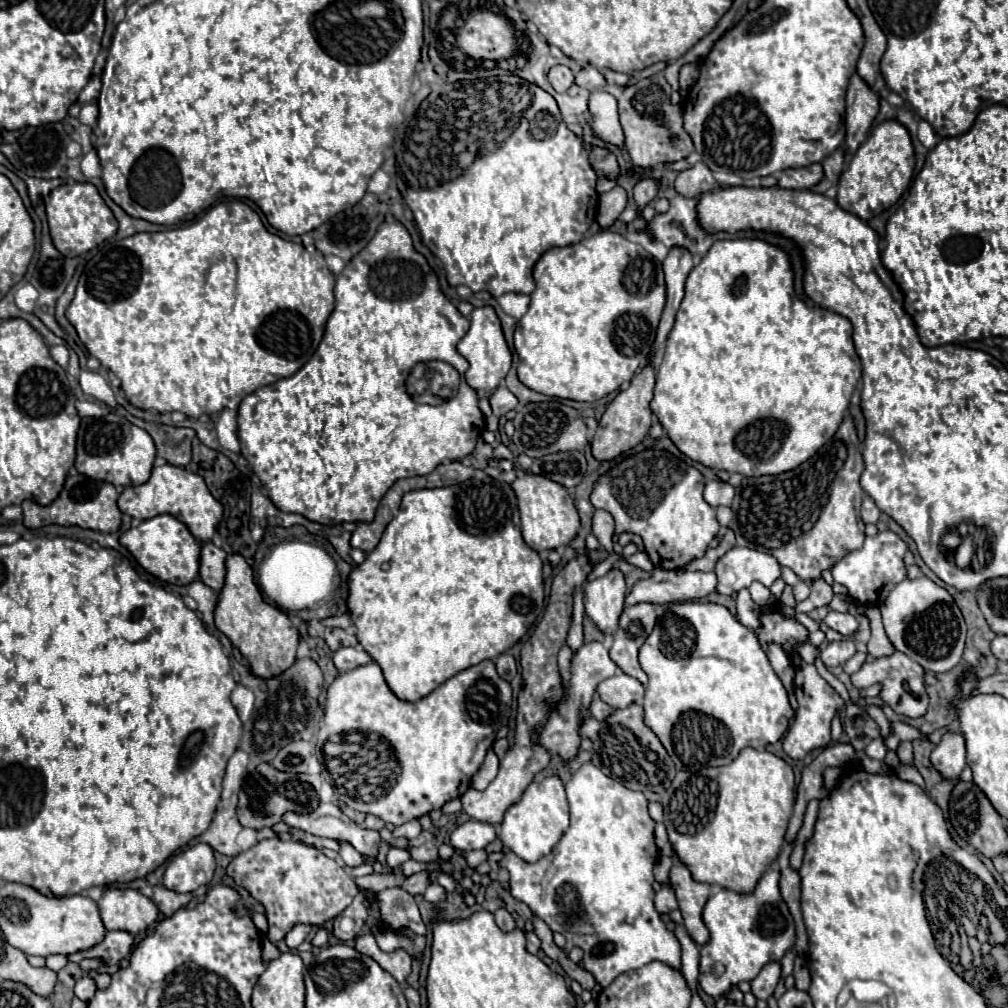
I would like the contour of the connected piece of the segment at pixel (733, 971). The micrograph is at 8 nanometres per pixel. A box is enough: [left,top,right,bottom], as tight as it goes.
[699,867,795,997]

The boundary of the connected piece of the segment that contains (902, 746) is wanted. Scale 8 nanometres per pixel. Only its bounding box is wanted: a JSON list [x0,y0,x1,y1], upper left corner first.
[897,741,913,765]

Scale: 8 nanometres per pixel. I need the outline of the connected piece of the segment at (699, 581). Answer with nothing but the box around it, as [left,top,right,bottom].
[625,569,717,605]

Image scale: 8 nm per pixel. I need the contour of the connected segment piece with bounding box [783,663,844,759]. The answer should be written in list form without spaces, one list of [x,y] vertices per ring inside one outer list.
[[[803,663],[795,673],[793,683],[795,683],[795,697],[799,701],[799,709],[783,739],[783,749],[791,759],[803,759],[814,749],[827,746],[832,719],[842,709],[844,701],[833,691],[833,687],[817,673],[815,665]]]

